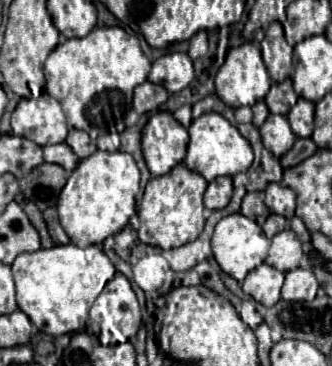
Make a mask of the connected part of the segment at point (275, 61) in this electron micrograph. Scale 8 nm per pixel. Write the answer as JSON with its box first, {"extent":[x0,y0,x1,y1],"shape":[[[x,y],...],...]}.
{"extent":[261,22,293,82],"shape":[[[273,22],[265,32],[265,38],[261,42],[261,54],[273,82],[283,82],[291,76],[293,48],[285,42],[283,26],[279,22]]]}

